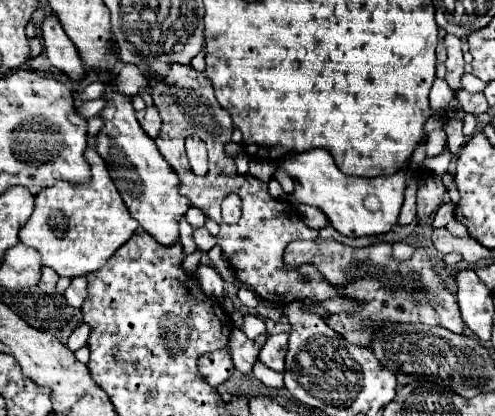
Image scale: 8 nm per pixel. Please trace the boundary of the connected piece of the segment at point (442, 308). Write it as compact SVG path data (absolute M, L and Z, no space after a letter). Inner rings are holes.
M297 241L292 247L285 249L285 265L287 267L299 267L303 263L313 263L327 281L335 285L343 285L343 297L353 297L365 303L365 311L359 311L355 315L327 315L325 321L341 333L349 343L367 347L371 341L371 327L379 325L381 321L399 321L399 323L429 323L429 325L441 325L455 333L463 333L465 323L459 315L459 305L453 297L453 293L441 283L439 275L433 271L429 257L423 251L415 251L415 255L409 261L393 261L391 249L393 245L387 241L377 241L369 247L355 249L339 241L318 242Z

